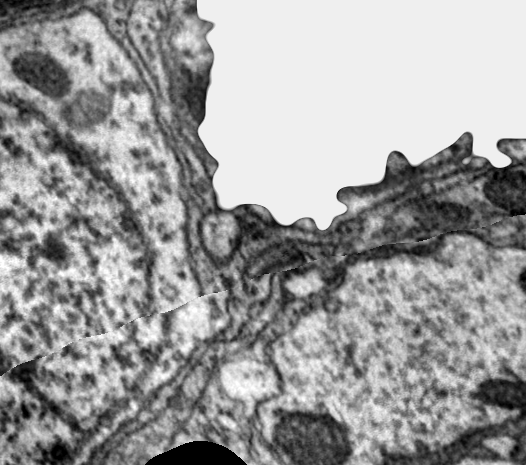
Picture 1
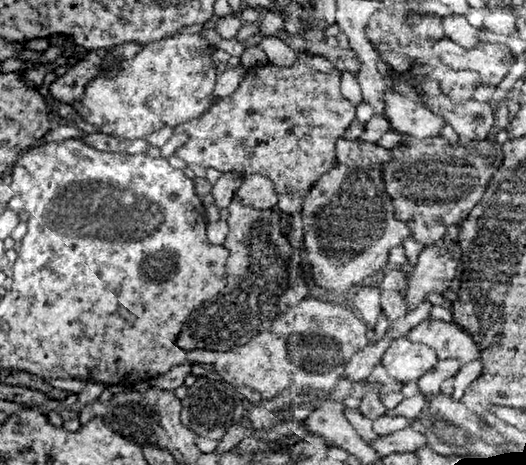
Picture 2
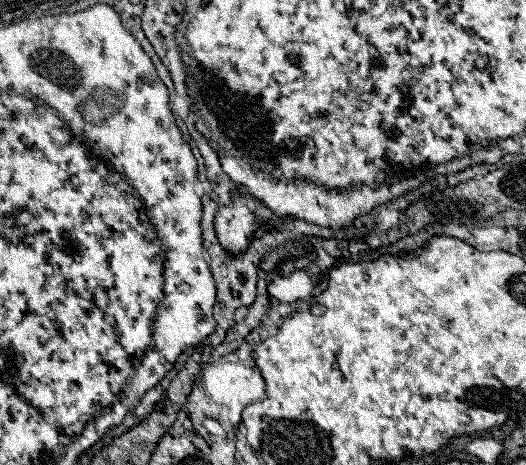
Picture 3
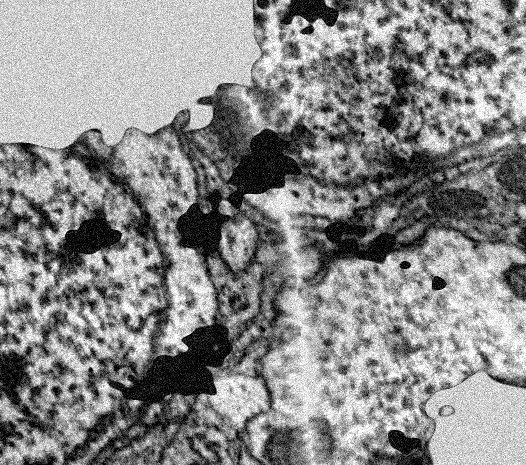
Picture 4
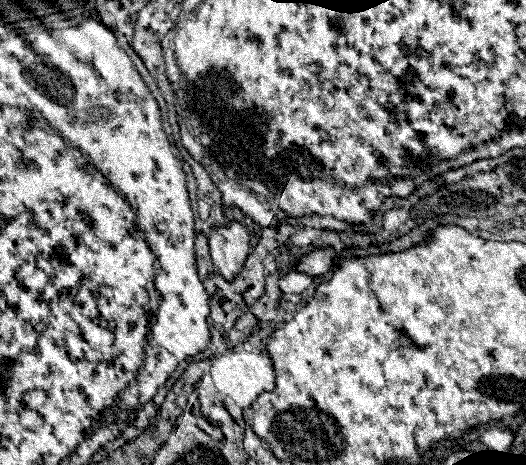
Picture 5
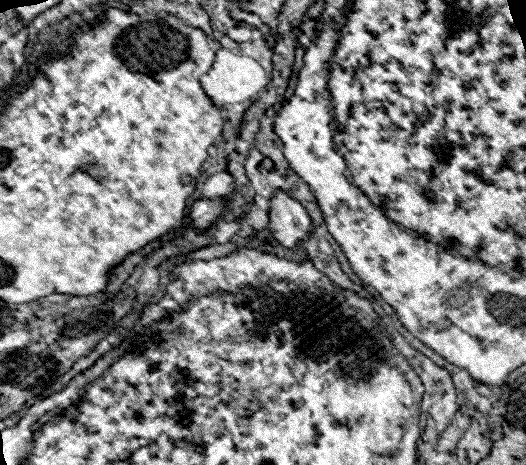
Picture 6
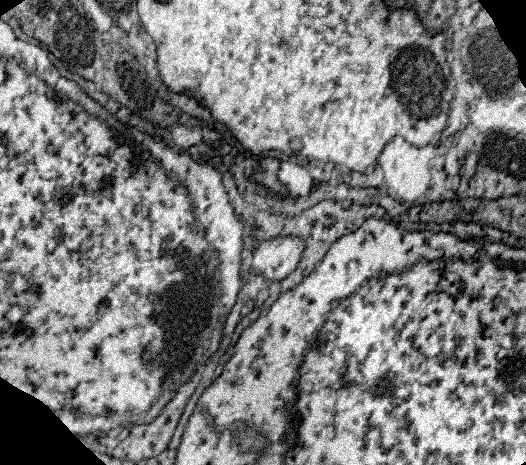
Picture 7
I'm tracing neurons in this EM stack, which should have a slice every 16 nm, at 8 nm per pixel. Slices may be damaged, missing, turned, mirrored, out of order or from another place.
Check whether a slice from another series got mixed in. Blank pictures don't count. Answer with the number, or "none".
2

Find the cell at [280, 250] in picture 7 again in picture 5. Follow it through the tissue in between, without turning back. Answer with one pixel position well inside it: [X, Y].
[230, 246]

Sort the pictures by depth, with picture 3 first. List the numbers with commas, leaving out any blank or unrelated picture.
3, 1, 7, 4, 6, 5

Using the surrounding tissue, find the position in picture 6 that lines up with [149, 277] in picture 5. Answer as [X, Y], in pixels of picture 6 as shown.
[352, 163]

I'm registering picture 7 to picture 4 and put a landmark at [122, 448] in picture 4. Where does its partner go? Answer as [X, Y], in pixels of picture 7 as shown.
[513, 233]

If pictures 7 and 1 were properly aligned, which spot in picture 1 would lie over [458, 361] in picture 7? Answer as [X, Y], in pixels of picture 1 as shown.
[33, 325]

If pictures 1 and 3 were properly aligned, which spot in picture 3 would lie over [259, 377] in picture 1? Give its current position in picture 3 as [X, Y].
[245, 382]

